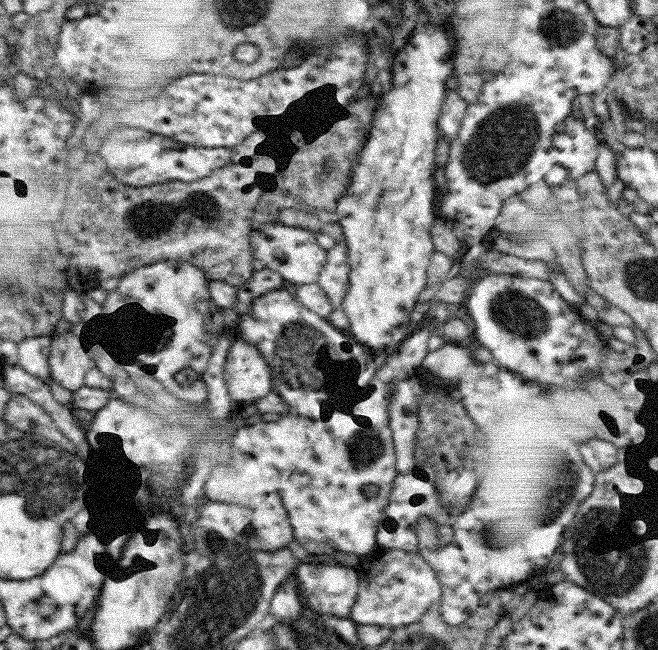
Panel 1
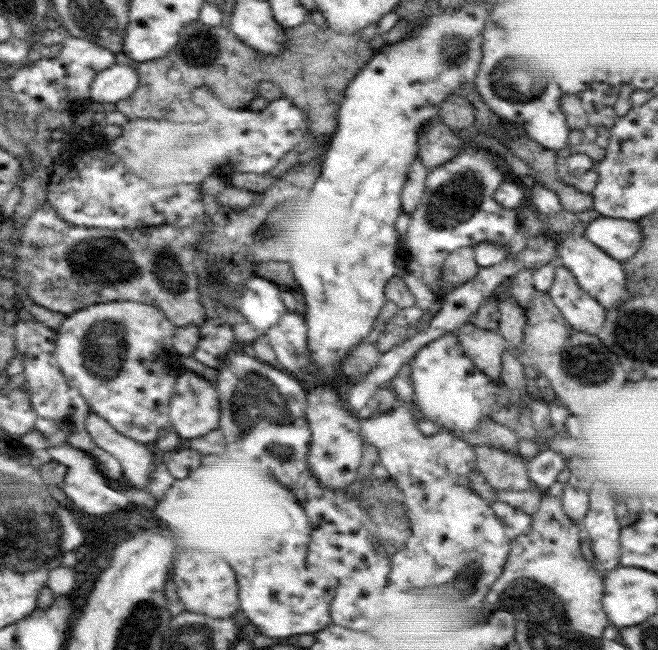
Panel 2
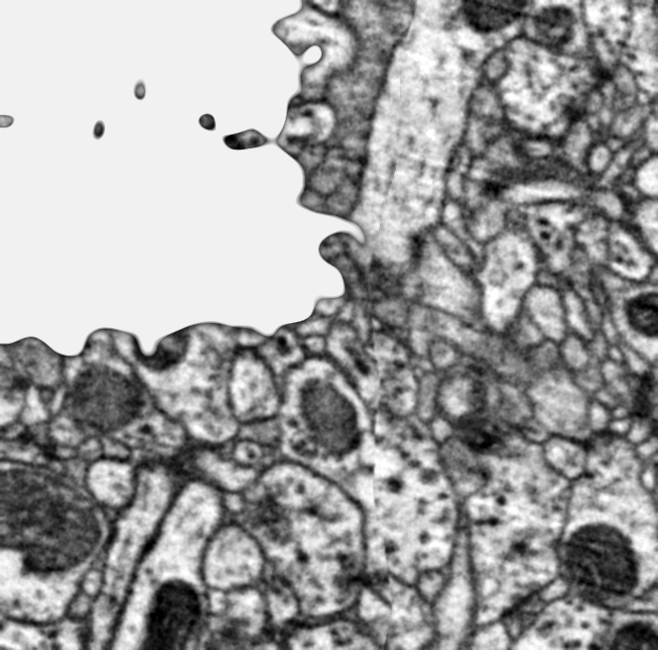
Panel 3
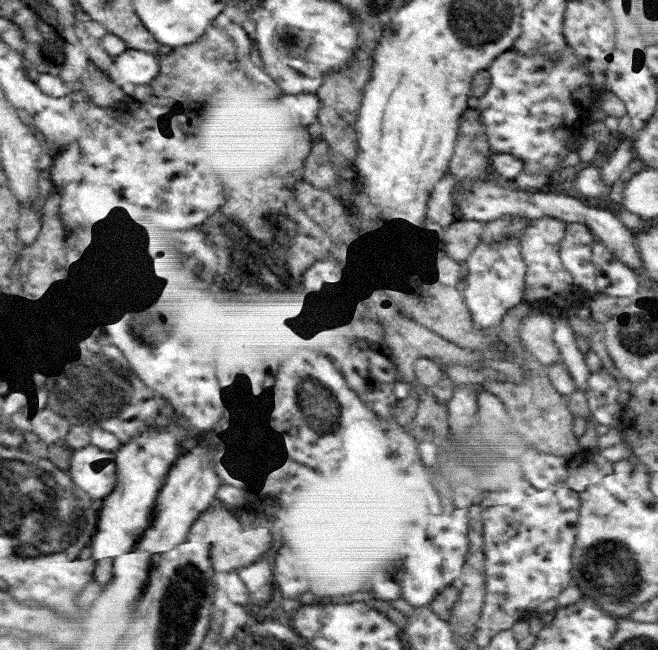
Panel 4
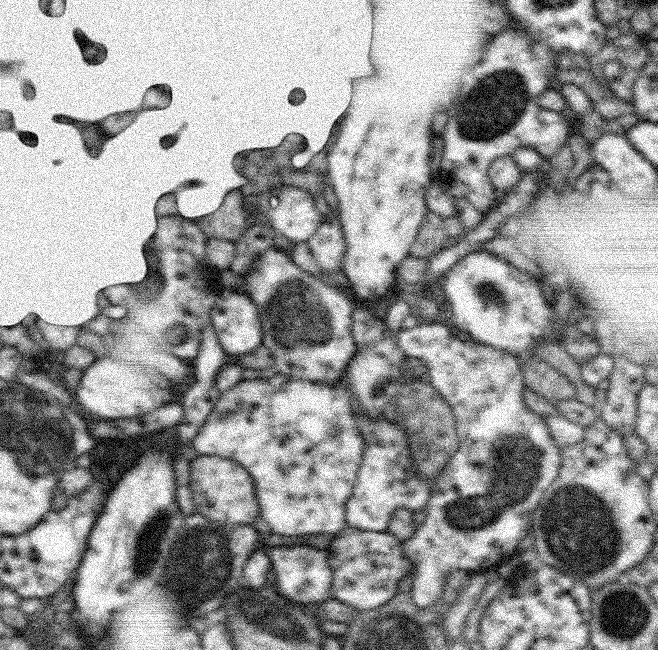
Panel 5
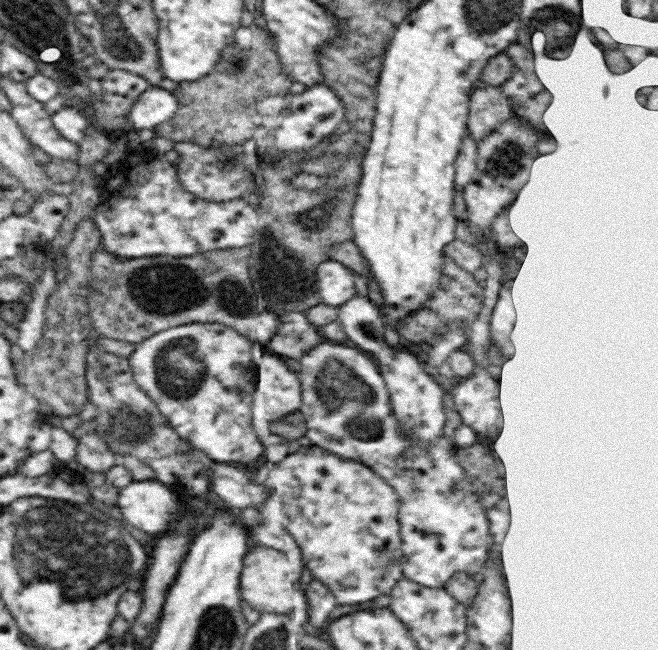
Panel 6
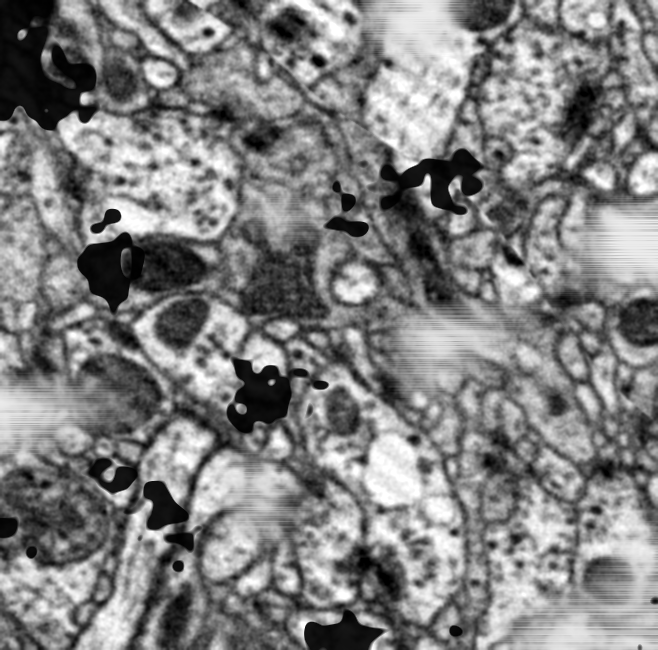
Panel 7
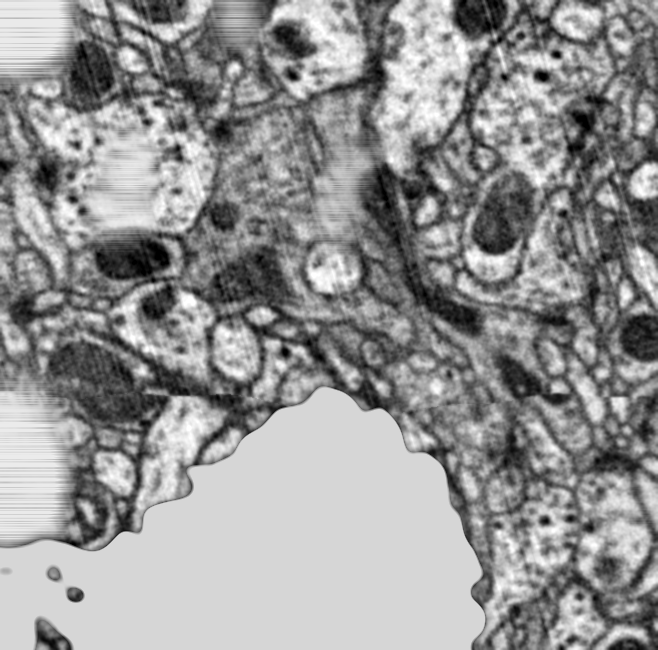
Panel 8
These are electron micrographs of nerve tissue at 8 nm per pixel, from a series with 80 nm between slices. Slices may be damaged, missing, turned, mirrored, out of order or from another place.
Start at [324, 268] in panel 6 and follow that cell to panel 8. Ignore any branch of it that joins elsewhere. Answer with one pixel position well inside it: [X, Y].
[333, 271]

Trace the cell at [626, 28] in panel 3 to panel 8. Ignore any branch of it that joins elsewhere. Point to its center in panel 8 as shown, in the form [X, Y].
[575, 19]

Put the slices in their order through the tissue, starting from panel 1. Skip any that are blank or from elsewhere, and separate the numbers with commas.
1, 5, 2, 6, 3, 4, 7, 8

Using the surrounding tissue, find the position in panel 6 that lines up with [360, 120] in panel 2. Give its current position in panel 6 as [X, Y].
[403, 89]

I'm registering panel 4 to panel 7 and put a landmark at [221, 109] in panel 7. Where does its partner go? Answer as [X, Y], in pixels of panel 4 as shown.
[196, 101]

